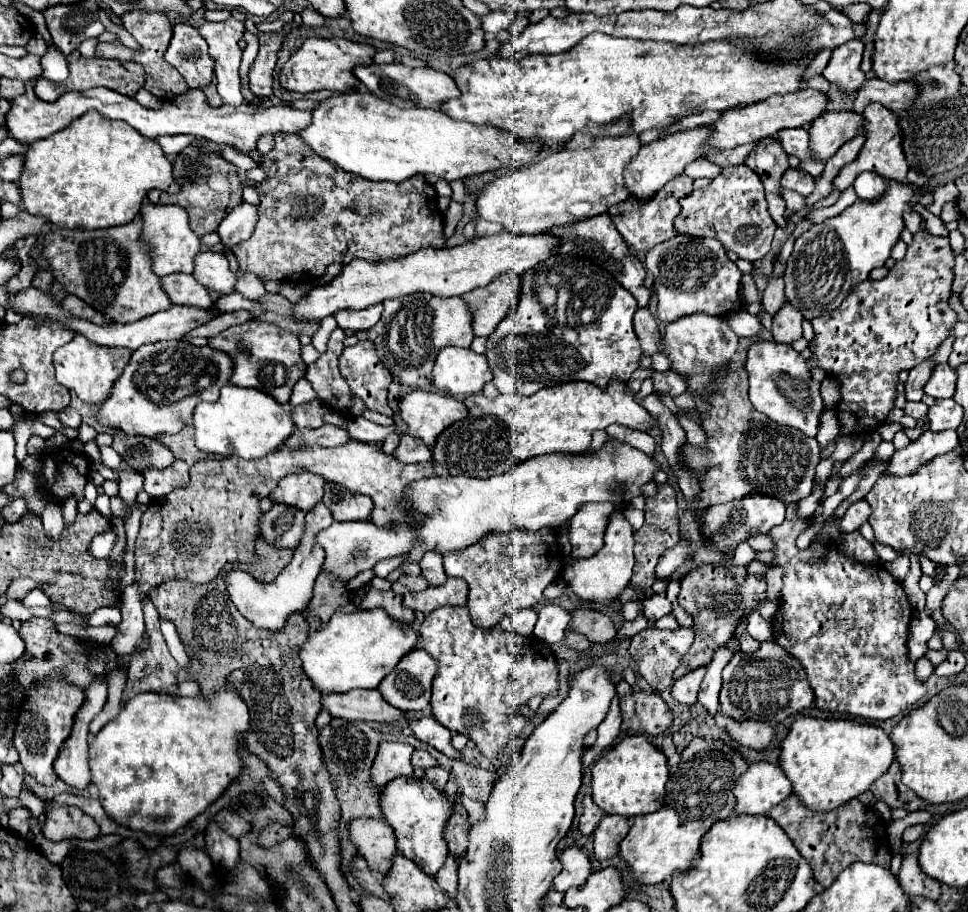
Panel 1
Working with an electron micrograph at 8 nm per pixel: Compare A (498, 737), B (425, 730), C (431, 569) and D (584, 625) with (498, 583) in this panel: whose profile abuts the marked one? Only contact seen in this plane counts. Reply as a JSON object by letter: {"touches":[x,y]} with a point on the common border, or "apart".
{"A":{"touches":[474,624]},"B":"apart","C":{"touches":[443,565]},"D":"apart"}

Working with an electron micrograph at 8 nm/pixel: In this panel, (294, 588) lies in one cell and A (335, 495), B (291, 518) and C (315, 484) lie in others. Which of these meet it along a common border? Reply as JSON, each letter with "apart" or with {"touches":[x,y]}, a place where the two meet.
{"A":{"touches":[329,508]},"B":{"touches":[304,532]},"C":{"touches":[313,505]}}

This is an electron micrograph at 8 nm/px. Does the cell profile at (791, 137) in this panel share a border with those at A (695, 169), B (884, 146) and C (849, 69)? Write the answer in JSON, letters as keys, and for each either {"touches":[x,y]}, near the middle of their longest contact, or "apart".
{"A":"apart","B":"apart","C":"apart"}

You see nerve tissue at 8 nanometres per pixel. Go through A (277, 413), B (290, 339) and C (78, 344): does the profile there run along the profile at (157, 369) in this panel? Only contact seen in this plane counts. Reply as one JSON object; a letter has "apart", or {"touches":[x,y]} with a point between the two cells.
{"A":{"touches":[207,401]},"B":{"touches":[228,357]},"C":{"touches":[116,380]}}

